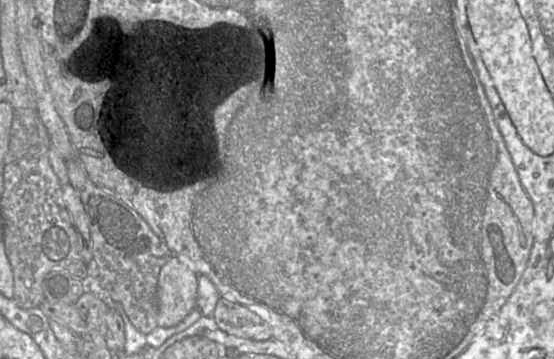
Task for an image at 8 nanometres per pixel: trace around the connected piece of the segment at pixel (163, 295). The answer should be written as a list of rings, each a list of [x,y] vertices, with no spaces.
[[[173,256],[163,265],[158,280],[158,326],[173,327],[196,307],[198,274],[182,258]]]

